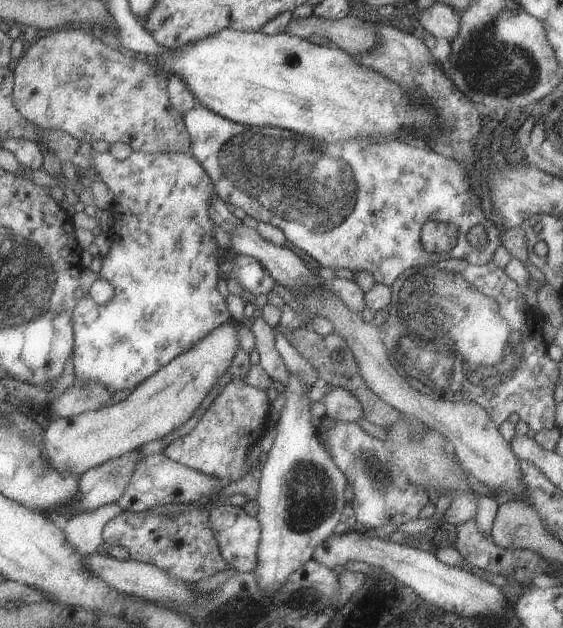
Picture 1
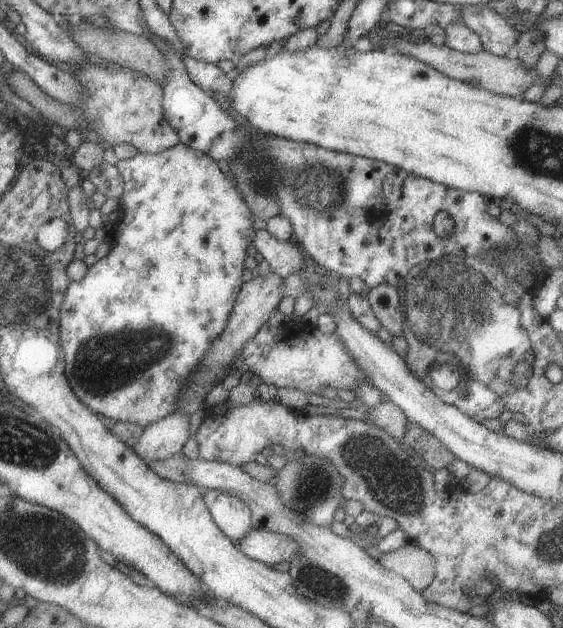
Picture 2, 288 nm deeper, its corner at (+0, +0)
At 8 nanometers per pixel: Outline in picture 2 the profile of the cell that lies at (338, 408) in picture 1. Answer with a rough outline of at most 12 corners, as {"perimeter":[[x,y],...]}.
{"perimeter":[[393,402],[367,408],[367,420],[397,442],[409,418]]}

